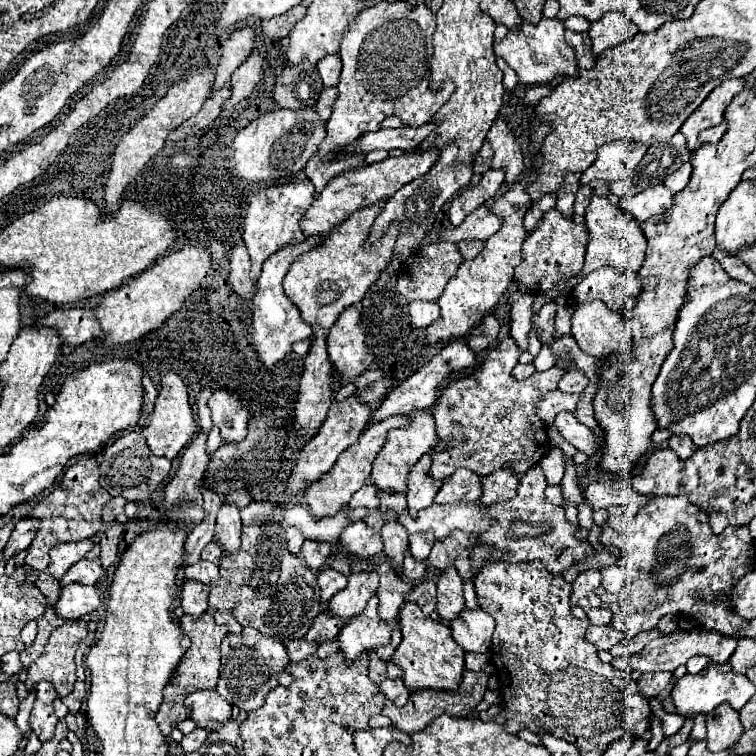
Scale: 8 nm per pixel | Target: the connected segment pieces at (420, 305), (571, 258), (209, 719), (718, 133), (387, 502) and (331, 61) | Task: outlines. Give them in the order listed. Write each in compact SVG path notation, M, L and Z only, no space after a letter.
M416 300L408 304L408 314L410 314L410 322L414 328L426 328L440 318L440 308L436 302Z
M556 208L548 210L540 220L538 228L526 238L522 246L522 262L516 266L514 280L526 284L526 288L534 294L552 290L556 282L570 280L582 272L584 252L588 244L588 234L584 222L574 222L564 218Z
M194 690L186 698L186 706L192 708L192 720L206 730L222 726L232 712L232 704L224 702L216 690Z
M720 122L720 124L718 124L718 126L714 126L714 128L702 130L702 132L700 132L698 142L702 142L702 144L706 144L706 142L718 142L718 140L722 138L724 130L726 130L726 122Z
M378 492L378 498L380 498L382 508L392 508L392 510L404 510L406 508L406 496L404 494Z
M330 54L318 62L318 72L324 82L324 88L334 88L338 84L340 70L342 70L342 64L340 64L338 54Z

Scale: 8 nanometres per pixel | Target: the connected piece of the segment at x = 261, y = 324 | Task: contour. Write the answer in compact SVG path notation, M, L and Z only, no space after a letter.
M310 236L298 246L286 246L282 250L278 250L276 254L272 254L272 258L268 258L262 266L262 274L258 278L258 290L252 298L252 346L268 370L272 370L280 360L284 360L292 352L294 342L306 340L312 334L312 328L306 326L306 322L300 316L300 310L292 304L290 298L284 296L282 282L284 282L284 276L286 276L290 264L300 254L314 248L318 242L320 242L318 236Z

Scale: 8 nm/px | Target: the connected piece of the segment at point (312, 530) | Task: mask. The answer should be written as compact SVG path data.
M290 504L288 508L280 510L280 522L278 526L284 528L298 528L304 538L308 540L316 540L316 542L338 542L342 530L346 526L350 526L352 522L364 520L368 514L368 508L350 508L350 514L346 514L344 510L340 510L336 516L330 518L316 518L308 508L300 506L300 504Z

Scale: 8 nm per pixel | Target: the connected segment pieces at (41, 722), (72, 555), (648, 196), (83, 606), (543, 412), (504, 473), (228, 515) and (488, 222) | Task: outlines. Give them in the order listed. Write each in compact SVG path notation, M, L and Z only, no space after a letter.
M40 682L40 690L36 690L36 704L30 714L30 726L42 742L52 740L52 736L54 736L54 728L56 728L58 718L54 714L52 702L56 696L58 694L50 682Z
M90 538L86 540L80 540L80 542L62 542L62 544L56 544L52 550L50 550L50 574L60 580L64 576L64 572L76 564L78 560L82 560L86 556L88 550L94 548L94 542Z
M658 184L658 186L648 186L646 190L638 192L636 196L626 196L620 202L620 208L630 212L636 222L646 222L648 218L662 214L668 210L668 206L672 206L672 192Z
M70 584L62 588L60 600L54 604L54 610L64 618L82 618L94 612L100 606L100 592L96 586Z
M554 390L554 392L546 394L546 396L538 402L536 412L538 412L538 416L540 416L546 424L552 424L554 418L556 418L556 414L560 414L560 412L576 412L578 402L580 402L580 396L578 396L578 394L566 394L566 392Z
M502 468L486 478L482 478L482 498L480 502L484 506L506 502L510 500L518 490L518 476L510 468Z
M224 504L216 518L216 540L224 548L224 554L240 550L240 512L232 504Z
M480 206L480 210L474 210L458 228L452 228L442 234L442 240L446 242L460 242L460 240L488 240L498 228L502 226L500 218L492 214L490 206Z

